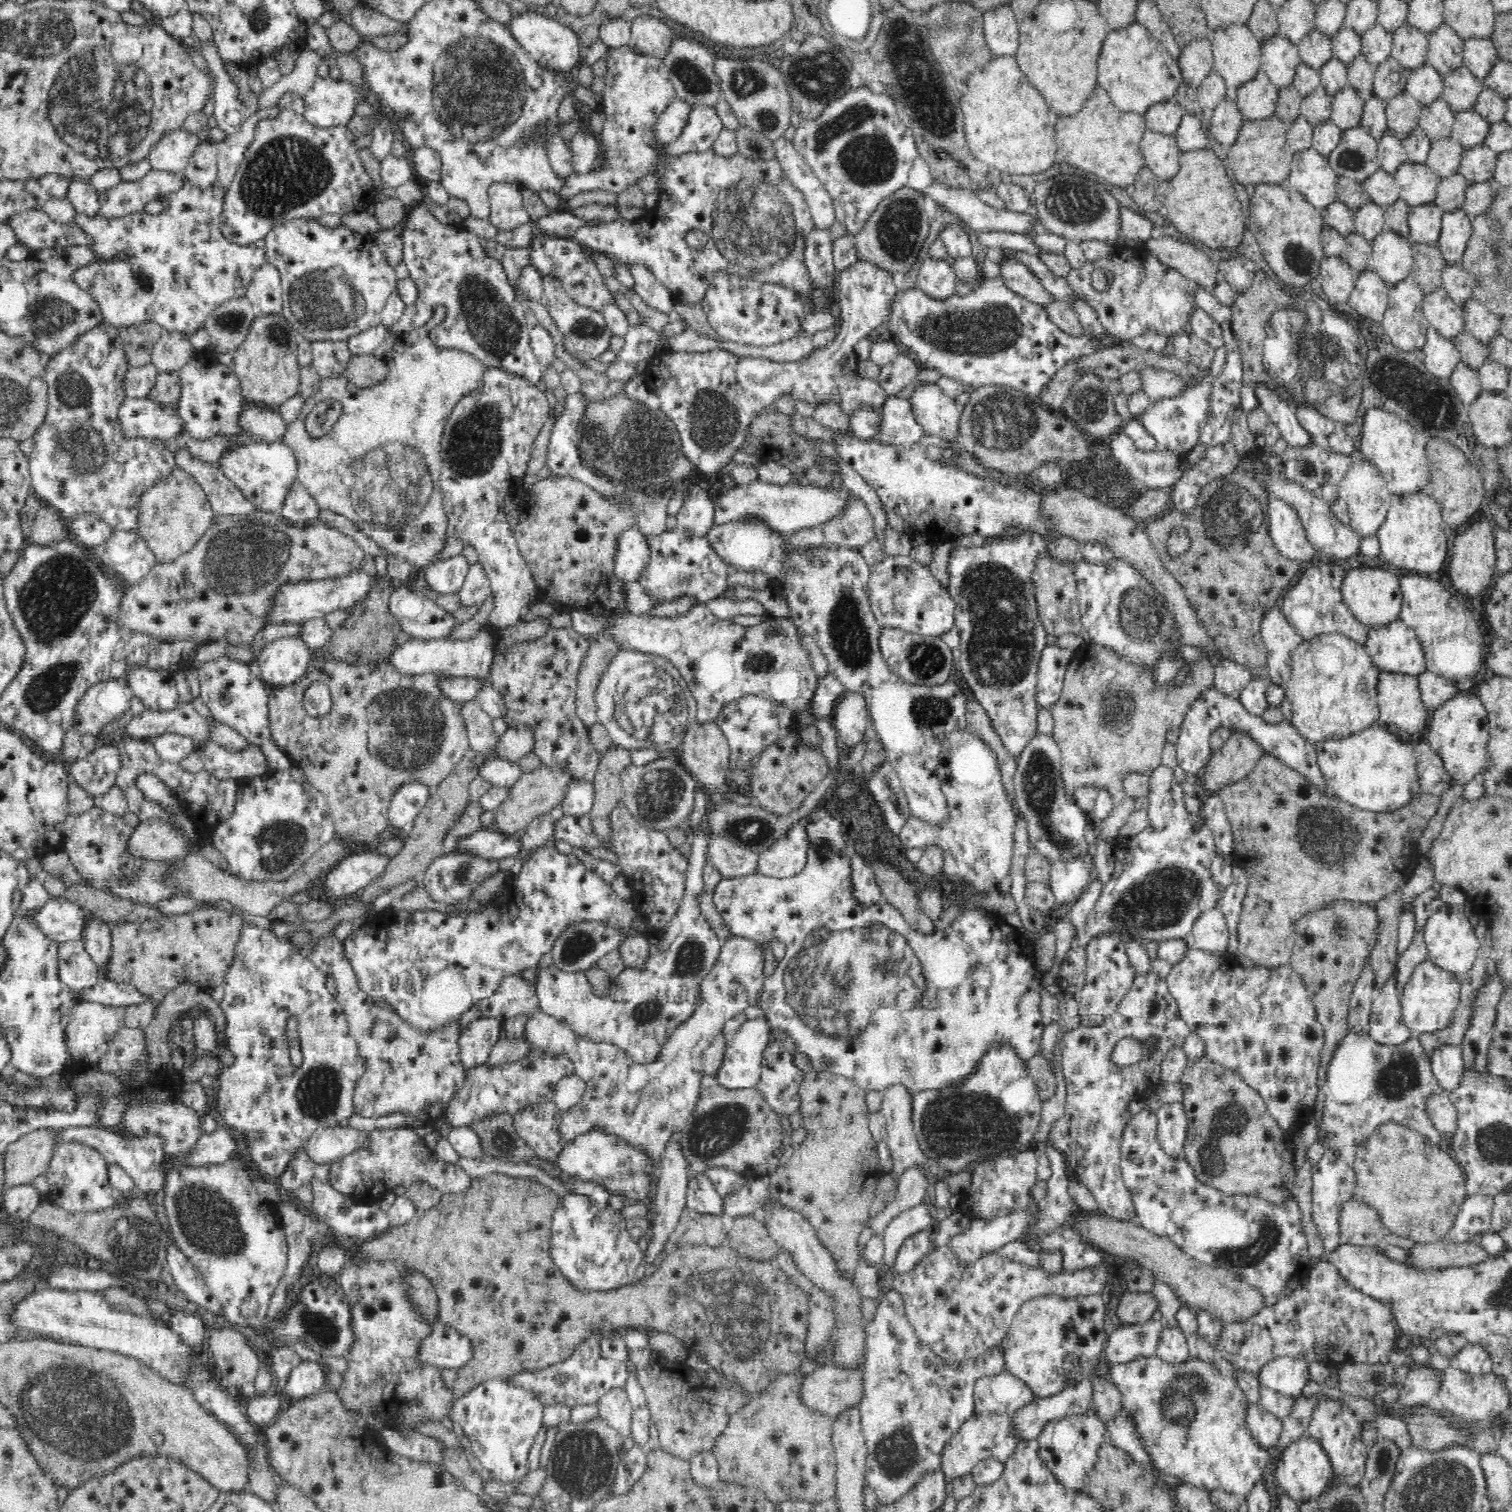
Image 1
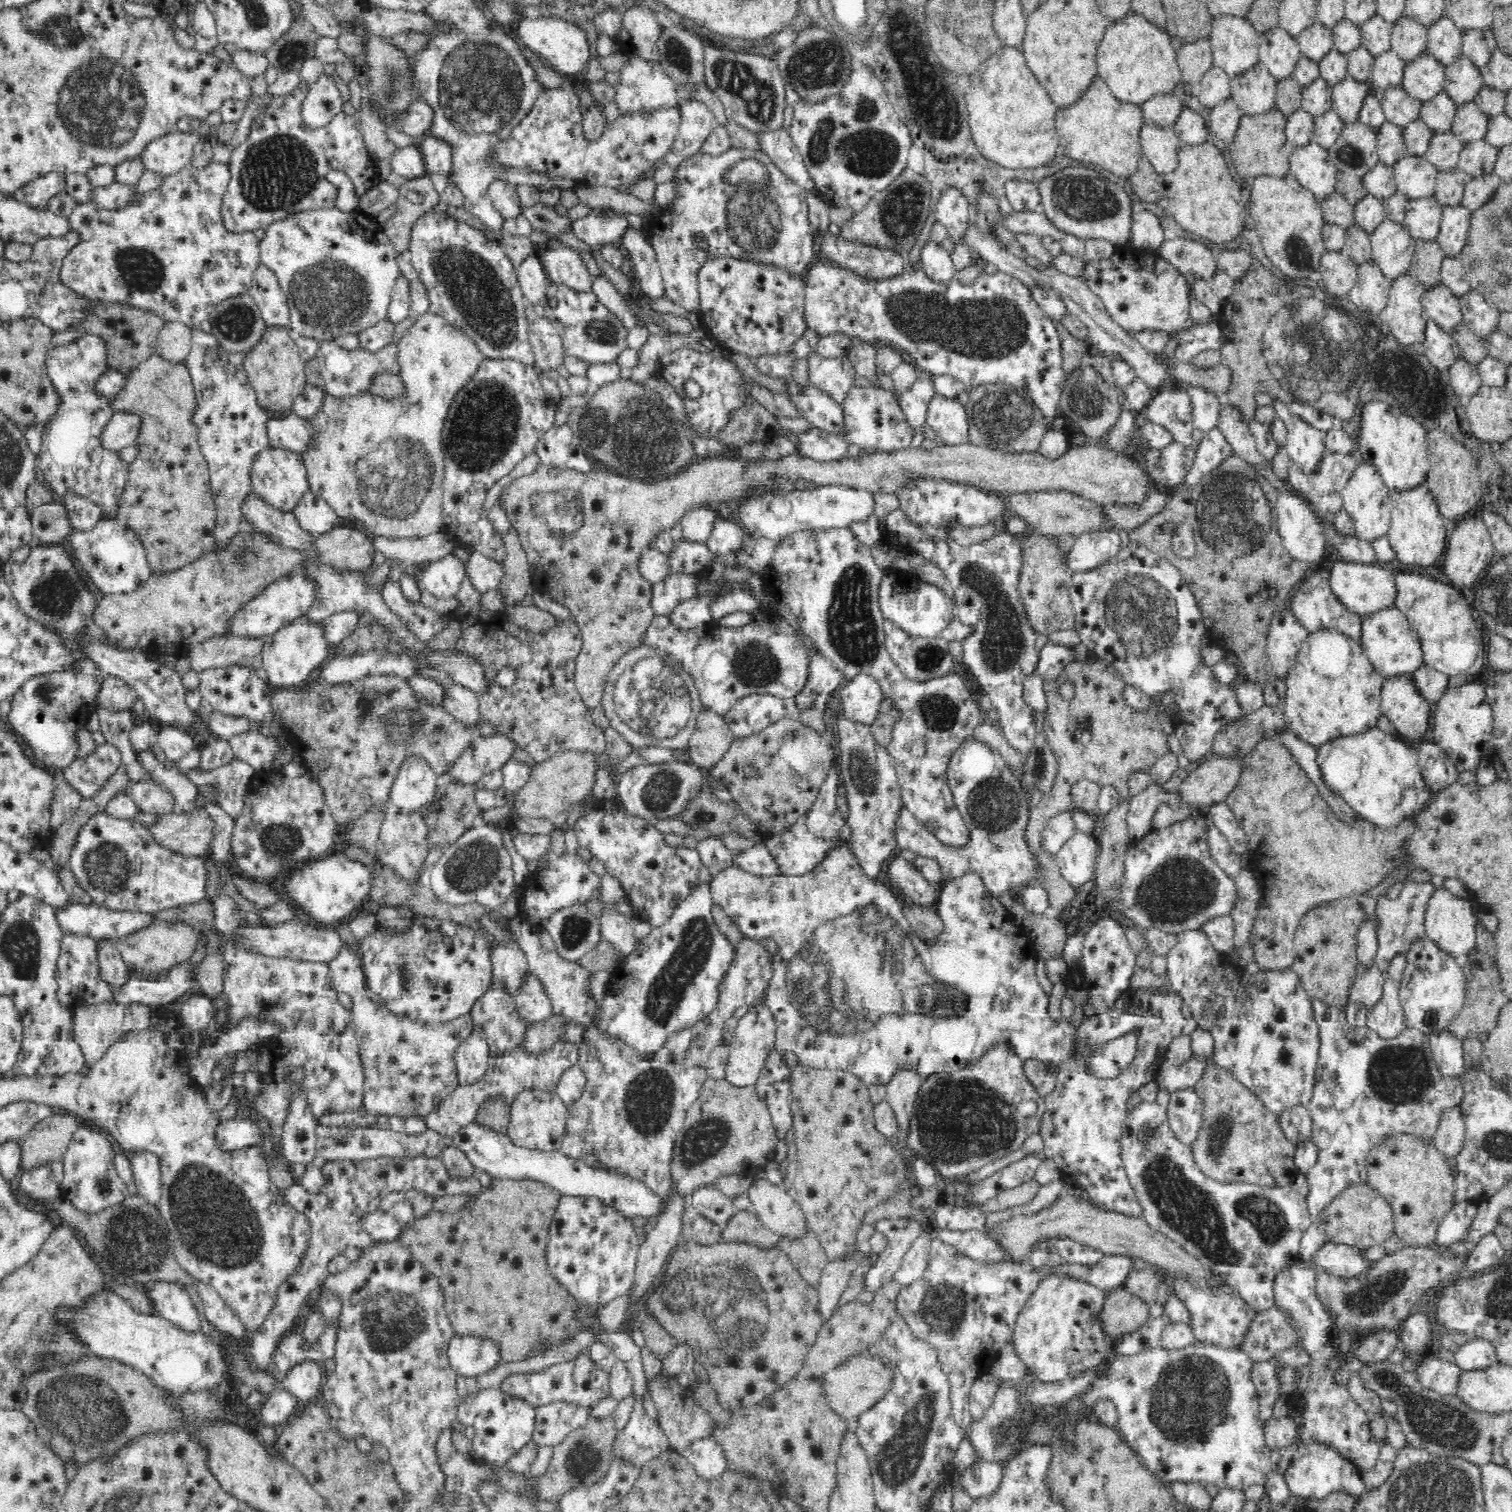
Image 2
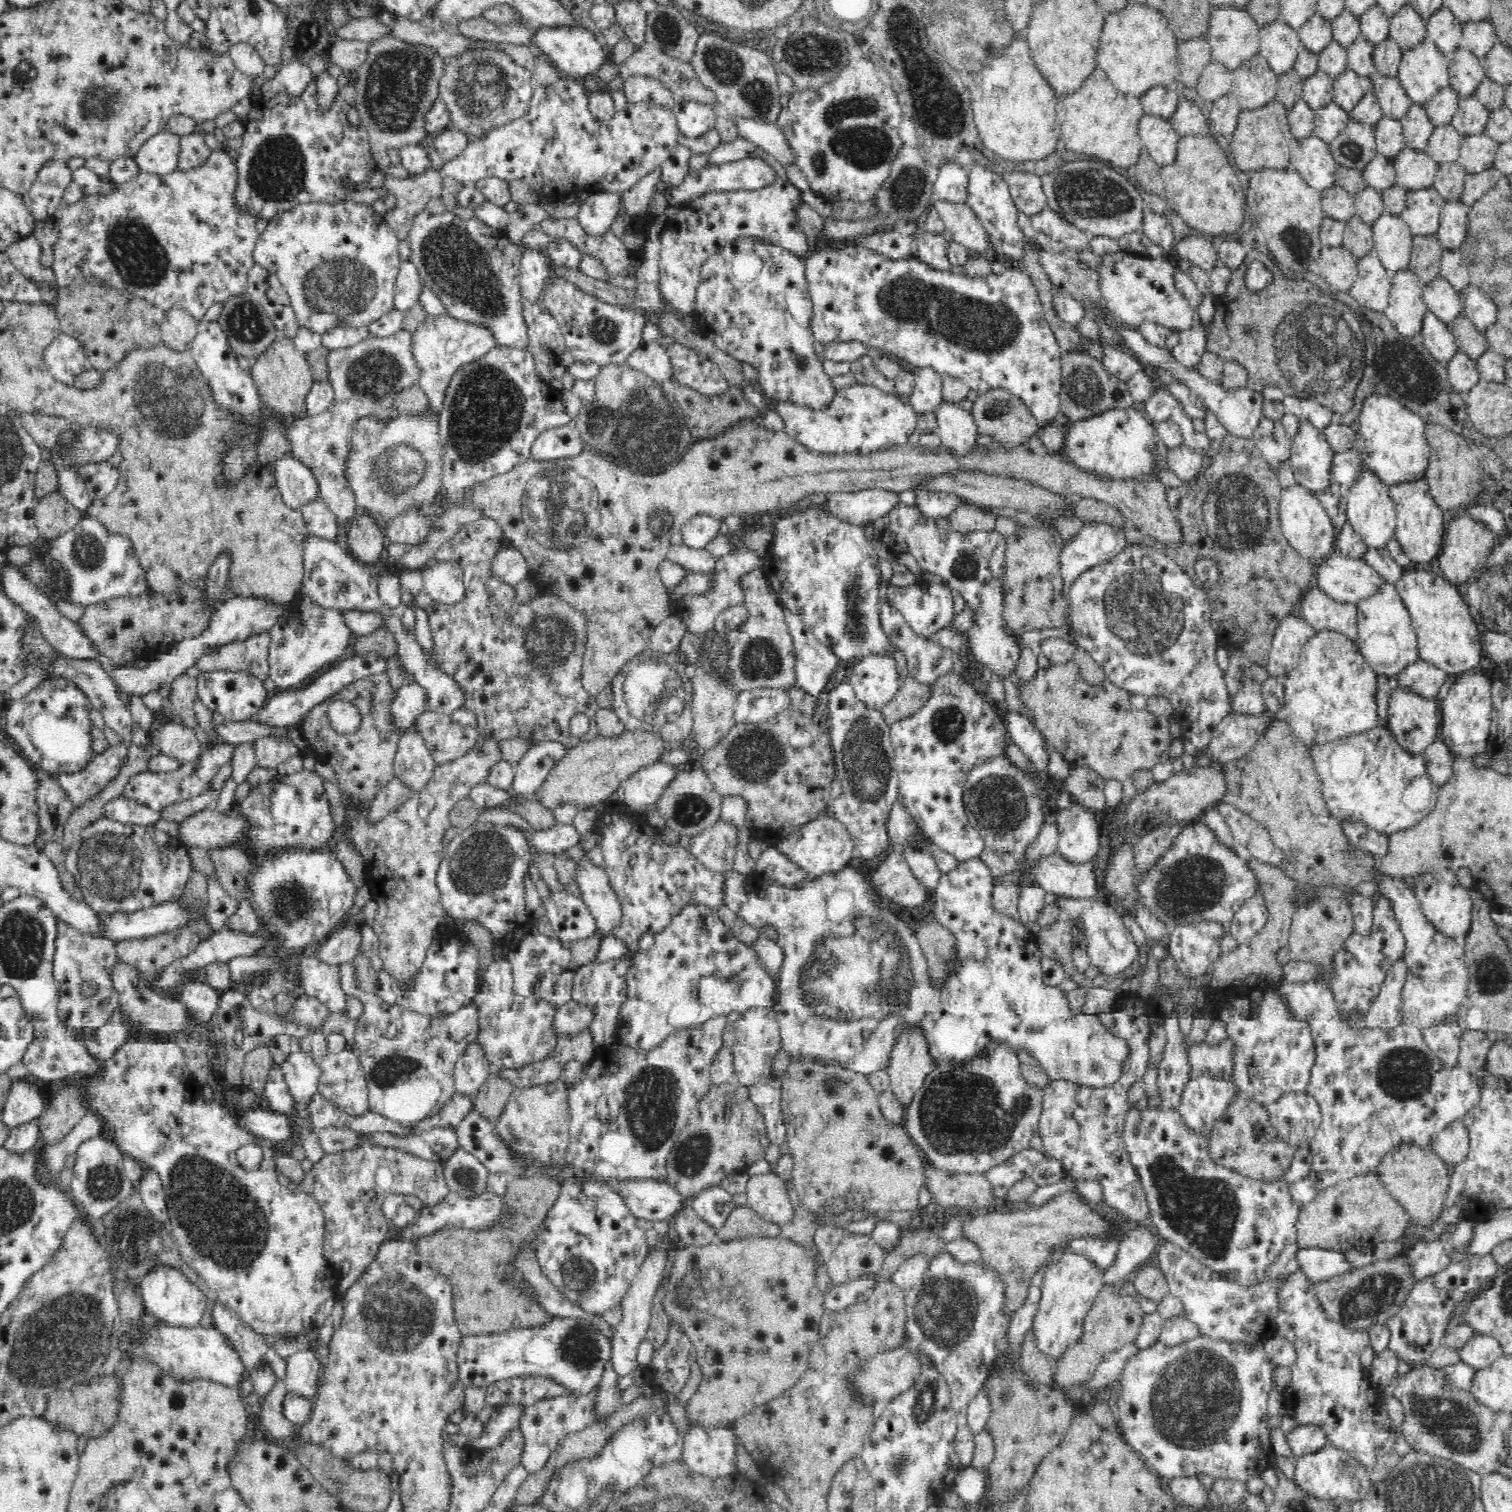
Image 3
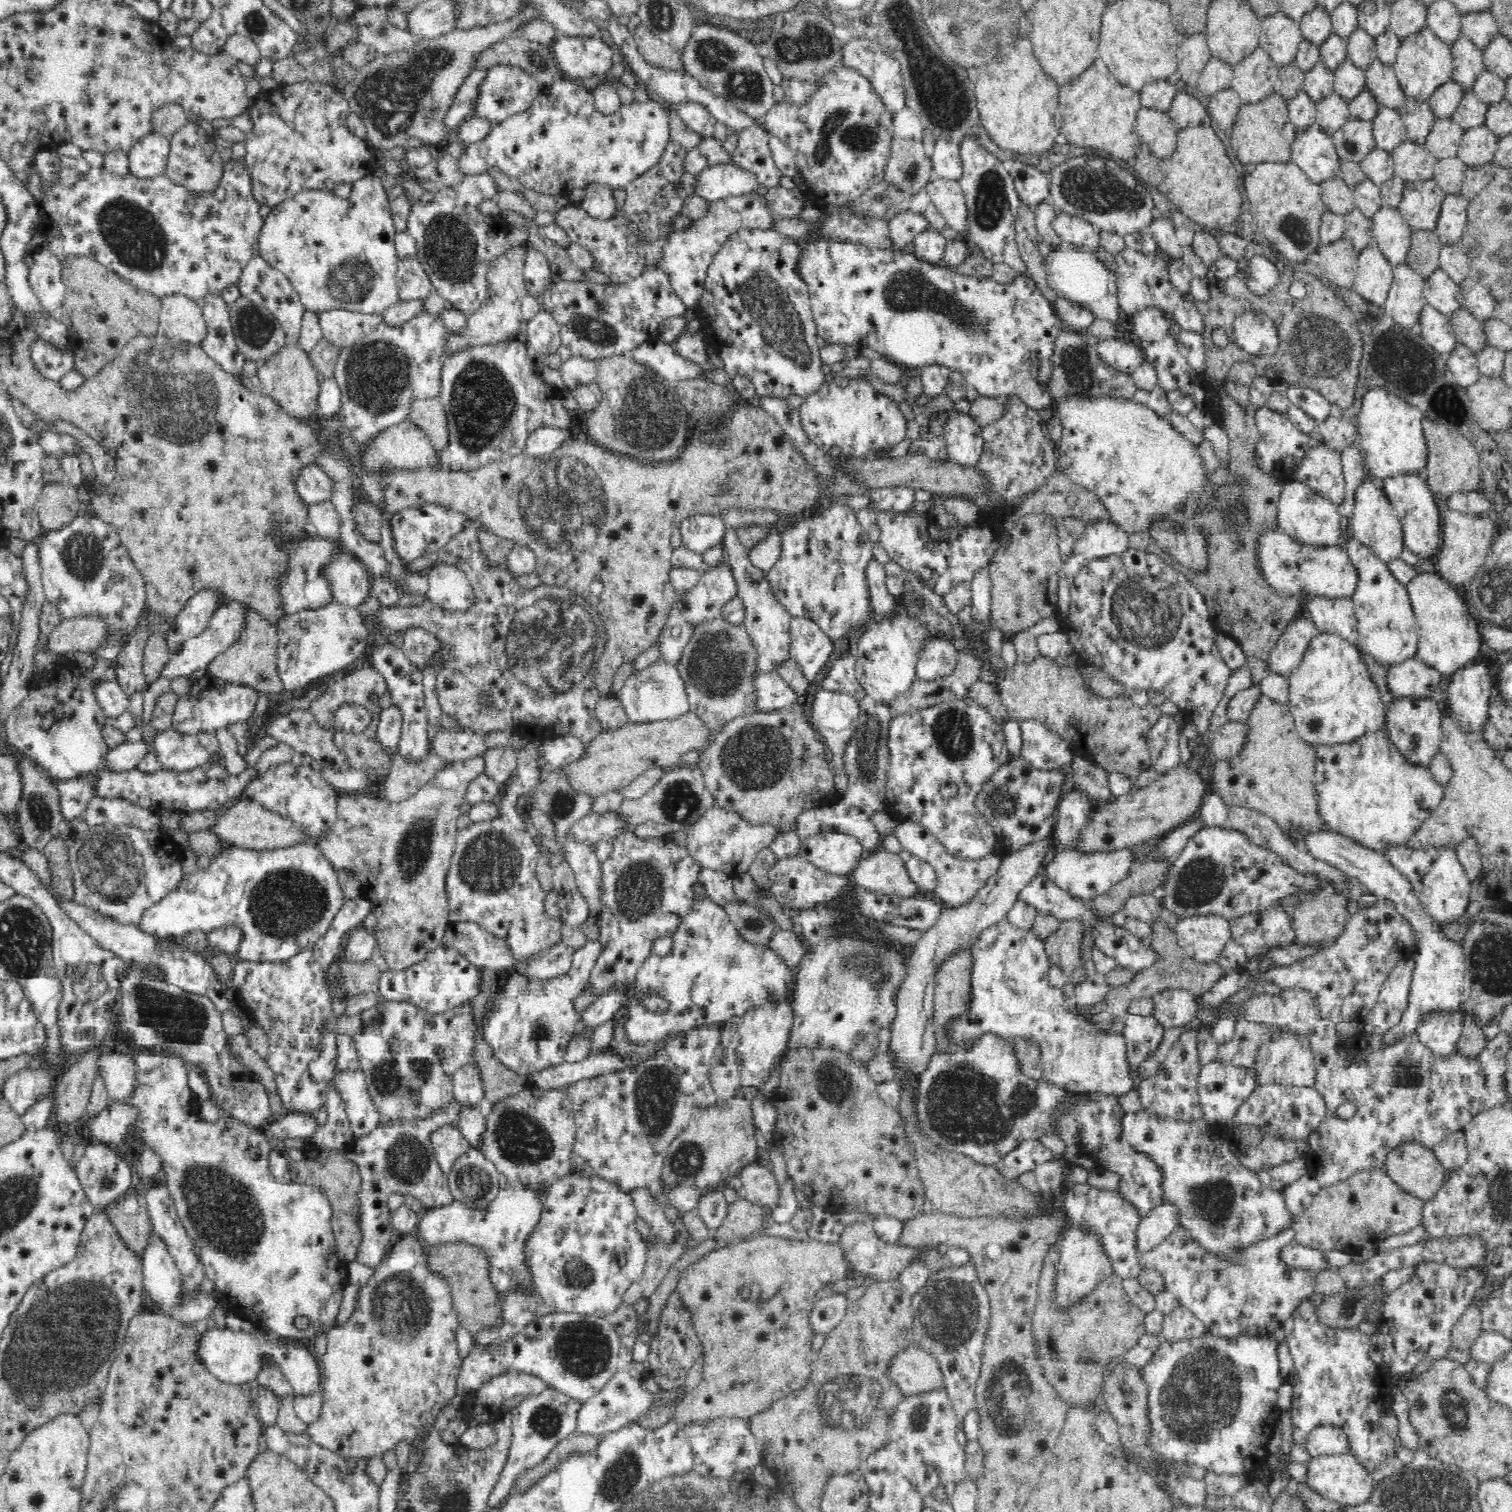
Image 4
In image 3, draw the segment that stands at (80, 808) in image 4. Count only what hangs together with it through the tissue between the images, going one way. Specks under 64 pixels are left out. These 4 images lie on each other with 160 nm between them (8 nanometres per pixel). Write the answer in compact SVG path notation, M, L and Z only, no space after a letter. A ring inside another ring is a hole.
M104 725L103 732L110 747L94 754L84 770L56 776L74 809L80 809L82 804L94 800L106 784L110 784L120 774L123 764L126 764L128 747L121 744L120 737L108 726Z

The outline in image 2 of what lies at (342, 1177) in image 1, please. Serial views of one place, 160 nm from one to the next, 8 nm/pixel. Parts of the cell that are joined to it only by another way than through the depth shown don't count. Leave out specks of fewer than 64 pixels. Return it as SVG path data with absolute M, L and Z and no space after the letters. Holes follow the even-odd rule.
M379 1157L362 1161L326 1161L322 1166L323 1185L321 1189L308 1191L300 1182L295 1182L284 1191L286 1201L290 1201L298 1211L304 1211L310 1217L312 1238L304 1262L294 1276L290 1276L279 1288L279 1296L274 1308L260 1331L252 1333L250 1356L256 1364L256 1370L264 1374L273 1374L274 1352L276 1344L300 1314L304 1301L310 1297L312 1290L322 1287L329 1275L330 1262L336 1256L346 1256L348 1260L357 1261L376 1241L362 1226L364 1216L379 1209L379 1202L394 1190L418 1190L425 1196L445 1197L446 1195L468 1193L478 1195L484 1190L472 1178L470 1181L451 1178L441 1158L417 1157Z

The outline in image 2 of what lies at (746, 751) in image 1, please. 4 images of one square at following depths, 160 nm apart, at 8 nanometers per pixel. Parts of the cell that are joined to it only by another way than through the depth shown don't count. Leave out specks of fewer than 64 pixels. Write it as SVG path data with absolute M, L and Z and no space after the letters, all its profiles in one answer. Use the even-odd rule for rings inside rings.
M750 693L738 699L724 715L736 738L759 733L774 720L786 717L796 719L798 713L795 697L782 698L766 693Z

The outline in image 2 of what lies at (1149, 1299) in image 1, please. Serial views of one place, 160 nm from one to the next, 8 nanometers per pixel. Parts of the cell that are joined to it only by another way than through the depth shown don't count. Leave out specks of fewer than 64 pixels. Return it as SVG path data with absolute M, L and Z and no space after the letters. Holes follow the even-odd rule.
M1125 1288L1106 1292L1099 1320L1103 1335L1112 1344L1136 1332L1149 1318L1149 1305Z

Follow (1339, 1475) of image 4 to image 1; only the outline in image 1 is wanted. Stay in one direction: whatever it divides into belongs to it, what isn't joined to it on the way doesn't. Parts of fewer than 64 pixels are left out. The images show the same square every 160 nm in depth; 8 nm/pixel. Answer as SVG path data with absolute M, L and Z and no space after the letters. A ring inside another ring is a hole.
M1308 1434L1302 1436L1298 1442L1290 1444L1282 1452L1282 1456L1273 1462L1272 1467L1273 1474L1276 1476L1280 1487L1284 1489L1284 1493L1288 1494L1298 1504L1320 1497L1332 1486L1340 1486L1334 1485L1334 1467L1332 1467L1328 1453L1324 1451L1316 1439L1312 1439Z

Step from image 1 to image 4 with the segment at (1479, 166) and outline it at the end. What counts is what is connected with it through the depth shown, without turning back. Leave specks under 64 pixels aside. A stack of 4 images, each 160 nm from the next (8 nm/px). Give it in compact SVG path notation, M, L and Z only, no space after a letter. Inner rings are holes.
M1485 125L1468 128L1462 135L1457 156L1469 168L1477 168L1494 161L1498 143L1499 137Z

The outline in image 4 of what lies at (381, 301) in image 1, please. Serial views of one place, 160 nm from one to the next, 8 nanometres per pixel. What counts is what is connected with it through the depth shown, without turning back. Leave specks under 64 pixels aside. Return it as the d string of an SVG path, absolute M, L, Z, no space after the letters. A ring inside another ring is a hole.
M374 170L352 183L348 198L339 198L333 192L322 190L302 191L271 208L258 240L259 256L290 279L305 310L344 309L383 313L400 299L397 280L400 256L395 247L396 229L388 196L386 188L382 186L382 179Z

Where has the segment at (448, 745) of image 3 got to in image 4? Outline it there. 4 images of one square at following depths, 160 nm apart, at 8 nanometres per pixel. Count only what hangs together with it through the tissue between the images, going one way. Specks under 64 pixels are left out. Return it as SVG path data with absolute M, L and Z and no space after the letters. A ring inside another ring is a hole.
M441 727L434 736L431 749L449 762L470 760L483 756L487 751L484 737L470 728L458 727L447 731Z

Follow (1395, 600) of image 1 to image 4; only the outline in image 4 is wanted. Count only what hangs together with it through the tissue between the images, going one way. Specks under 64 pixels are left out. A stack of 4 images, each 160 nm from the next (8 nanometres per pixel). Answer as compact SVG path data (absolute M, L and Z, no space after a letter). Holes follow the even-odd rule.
M1278 525L1276 528L1267 528L1260 531L1256 539L1256 569L1260 572L1263 582L1270 588L1272 594L1280 599L1290 599L1291 597L1301 598L1302 596L1327 597L1327 598L1348 598L1354 594L1355 584L1357 583L1358 572L1351 564L1346 548L1336 546L1314 546L1303 544L1296 538L1287 534Z

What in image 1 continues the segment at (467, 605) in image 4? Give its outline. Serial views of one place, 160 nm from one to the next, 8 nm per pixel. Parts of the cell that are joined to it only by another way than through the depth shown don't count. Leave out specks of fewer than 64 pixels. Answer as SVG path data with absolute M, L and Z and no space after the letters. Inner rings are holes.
M463 555L452 556L451 558L435 561L424 570L427 585L440 593L440 596L446 594L455 594L462 589L464 579L466 579L469 562Z

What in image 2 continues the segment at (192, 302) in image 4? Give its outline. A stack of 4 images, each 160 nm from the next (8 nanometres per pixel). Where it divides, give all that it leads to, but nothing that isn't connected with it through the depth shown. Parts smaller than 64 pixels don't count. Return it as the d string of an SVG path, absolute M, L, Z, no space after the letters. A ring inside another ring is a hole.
M169 320L163 323L155 344L155 352L170 361L184 361L191 349L194 330L182 321Z

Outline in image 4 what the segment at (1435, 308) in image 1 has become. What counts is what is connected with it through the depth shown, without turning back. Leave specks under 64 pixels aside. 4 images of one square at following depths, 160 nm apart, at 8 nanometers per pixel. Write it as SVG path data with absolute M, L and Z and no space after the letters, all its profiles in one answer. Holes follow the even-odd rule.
M1440 267L1425 277L1422 292L1427 303L1445 315L1450 316L1463 304L1460 285L1456 284Z

